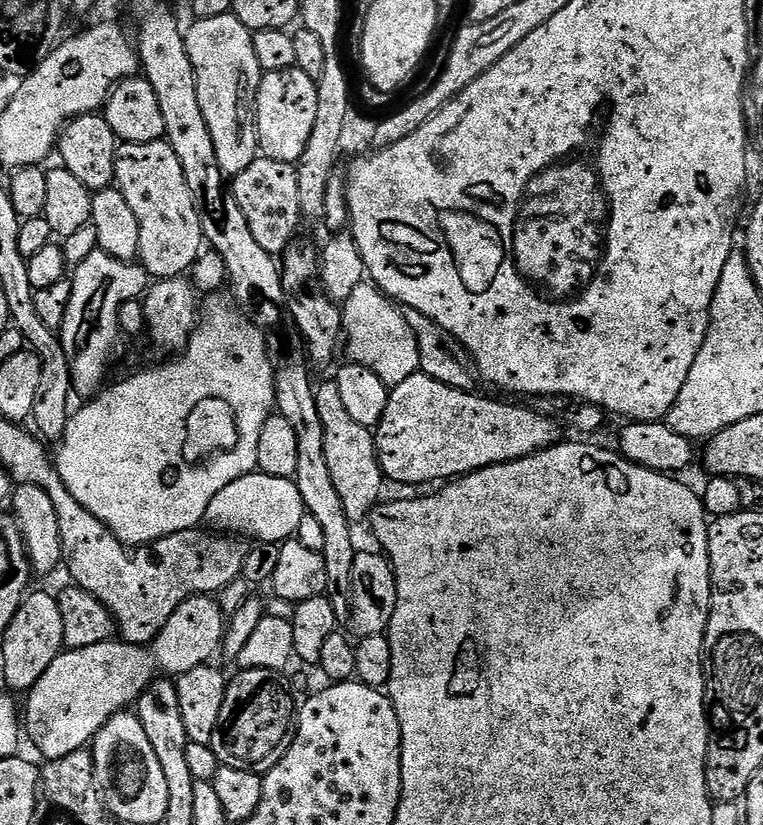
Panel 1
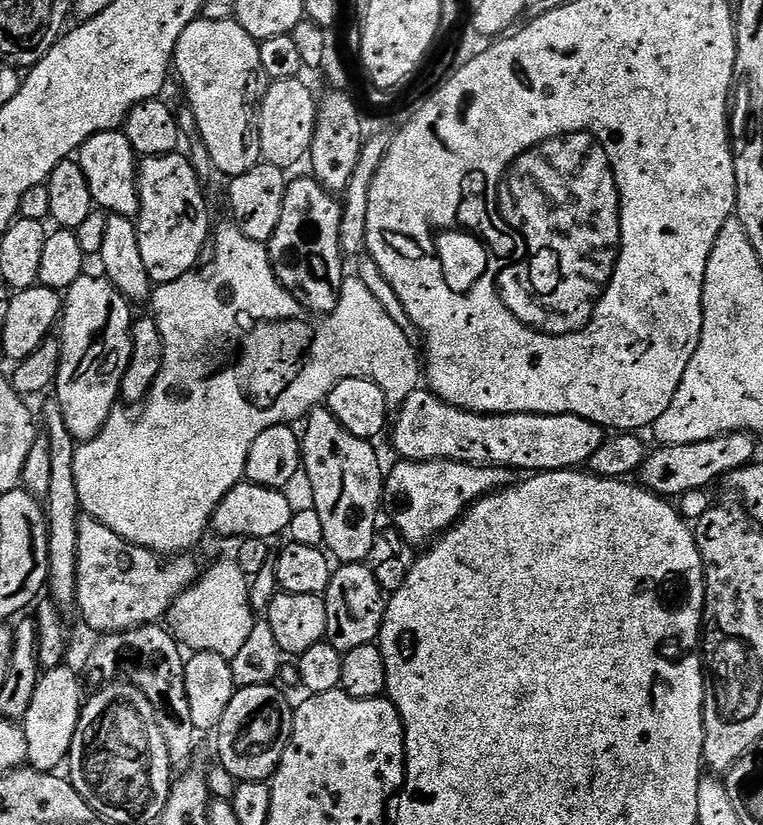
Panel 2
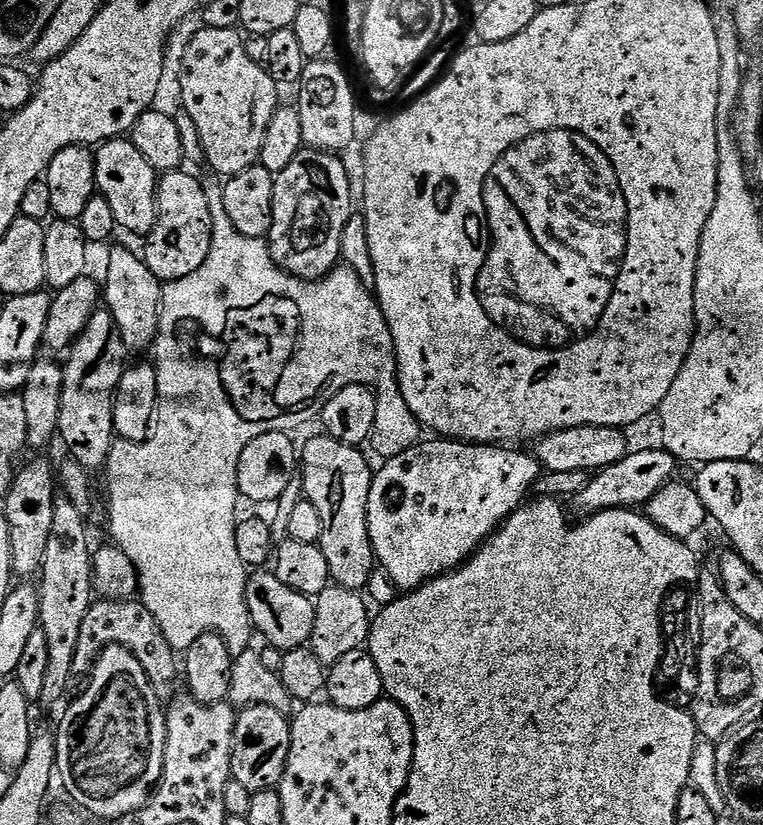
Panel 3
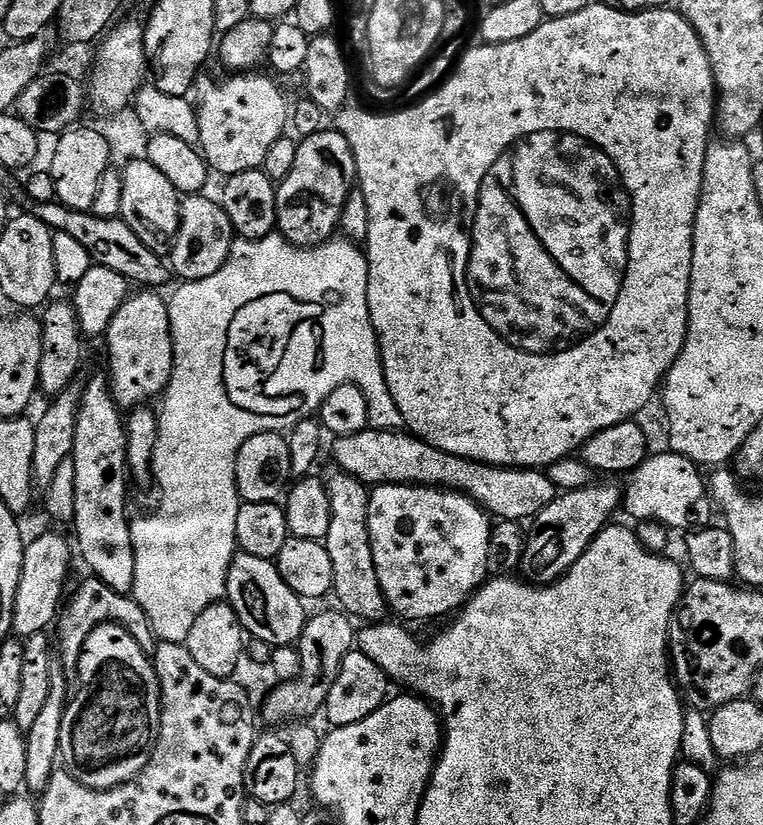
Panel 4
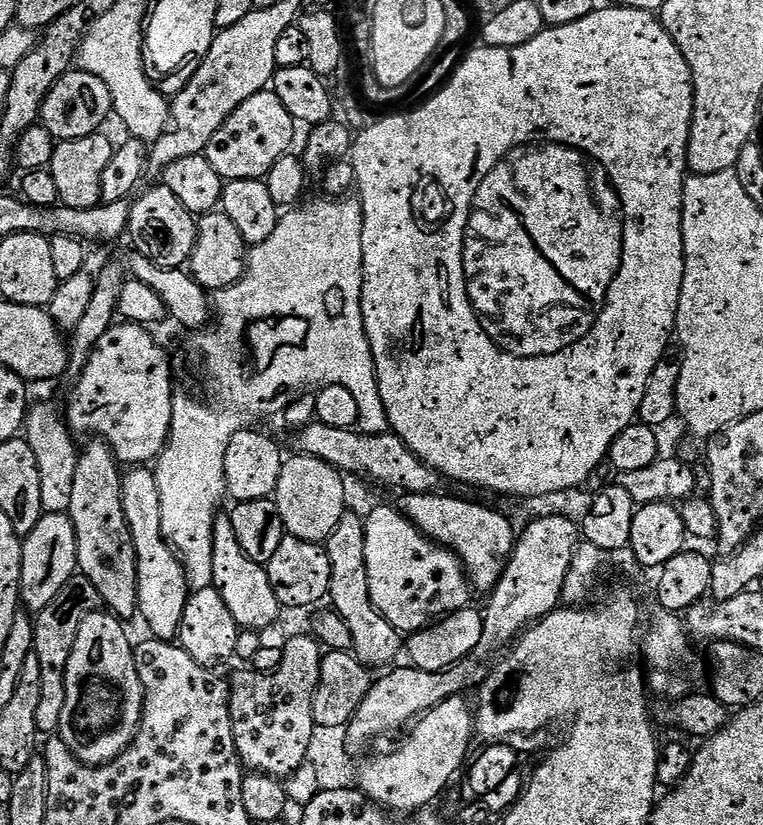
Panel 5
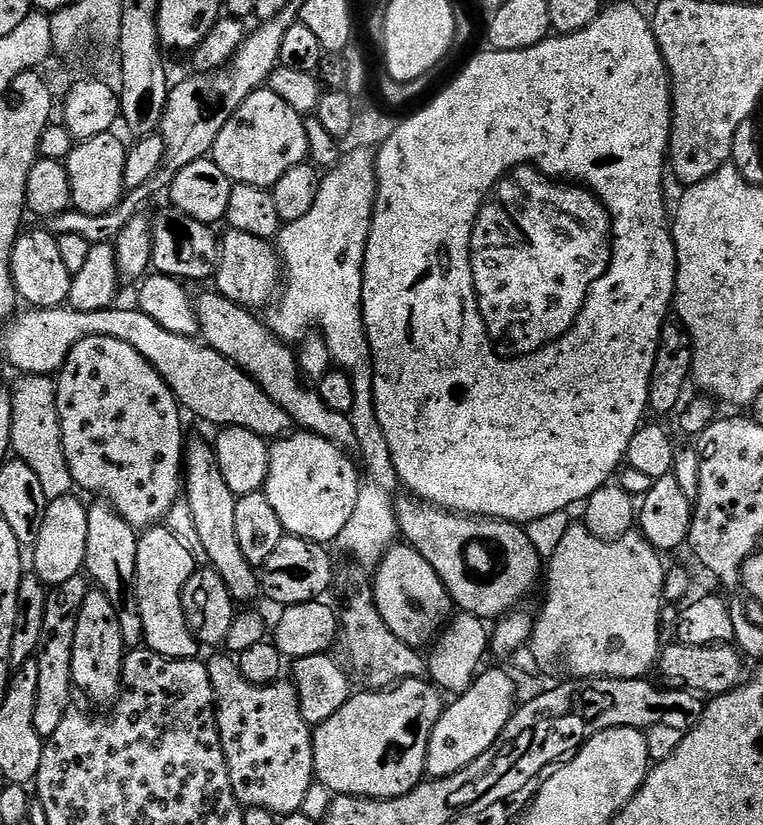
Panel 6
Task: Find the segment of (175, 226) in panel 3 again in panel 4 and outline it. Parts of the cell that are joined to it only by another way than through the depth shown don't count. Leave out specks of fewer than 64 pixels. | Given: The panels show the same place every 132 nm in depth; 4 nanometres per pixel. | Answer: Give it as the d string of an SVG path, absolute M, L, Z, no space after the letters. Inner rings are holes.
M188 194L180 205L180 229L170 249L170 268L181 277L181 281L210 278L210 274L218 274L222 266L226 266L226 258L230 258L234 233L232 223L226 214L223 203L207 200L204 194Z

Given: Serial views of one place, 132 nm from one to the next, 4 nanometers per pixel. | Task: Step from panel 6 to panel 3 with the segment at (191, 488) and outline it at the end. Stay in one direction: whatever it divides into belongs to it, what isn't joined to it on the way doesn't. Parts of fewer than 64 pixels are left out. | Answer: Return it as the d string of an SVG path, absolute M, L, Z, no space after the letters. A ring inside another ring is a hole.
M256 570L249 575L246 606L250 610L253 629L259 635L261 632L271 647L281 650L303 648L311 641L316 621L315 603L309 597L298 594L298 590L290 590L290 586L279 580L275 571Z

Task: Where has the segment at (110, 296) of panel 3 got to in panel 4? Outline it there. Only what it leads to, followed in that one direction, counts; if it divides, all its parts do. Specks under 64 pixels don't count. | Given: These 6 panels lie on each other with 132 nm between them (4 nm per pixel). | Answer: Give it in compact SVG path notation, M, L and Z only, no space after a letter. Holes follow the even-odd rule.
M140 290L137 294L129 295L128 301L118 310L118 314L114 314L114 318L110 322L106 333L106 341L108 340L108 369L106 375L108 377L108 386L116 403L116 407L121 410L133 410L141 406L151 405L152 399L159 397L164 389L168 387L170 378L172 377L172 368L174 367L174 346L172 345L172 327L170 326L170 314L165 297L160 297L161 293L156 290Z

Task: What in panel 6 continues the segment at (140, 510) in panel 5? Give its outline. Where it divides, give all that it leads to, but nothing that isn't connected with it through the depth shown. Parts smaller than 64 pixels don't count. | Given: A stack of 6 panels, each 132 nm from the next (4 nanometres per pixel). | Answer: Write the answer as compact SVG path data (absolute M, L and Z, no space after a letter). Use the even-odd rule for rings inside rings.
M159 524L145 529L138 537L136 568L136 604L142 614L145 647L152 652L176 660L195 659L200 651L196 637L188 629L185 611L182 610L182 590L196 571L198 564L189 545L184 545Z

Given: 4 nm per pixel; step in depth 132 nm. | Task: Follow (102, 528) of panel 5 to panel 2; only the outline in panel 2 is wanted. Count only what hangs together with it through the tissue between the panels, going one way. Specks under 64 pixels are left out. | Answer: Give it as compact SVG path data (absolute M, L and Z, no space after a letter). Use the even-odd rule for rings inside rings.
M85 274L66 290L62 300L62 319L58 324L60 365L54 385L54 400L59 404L66 428L76 442L93 440L106 426L112 409L117 407L120 383L131 358L131 329L133 305L103 275Z

